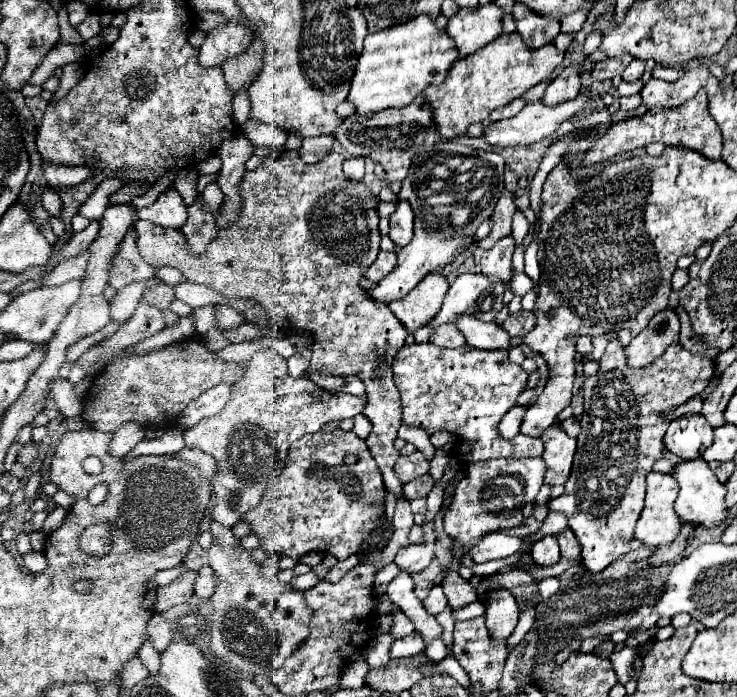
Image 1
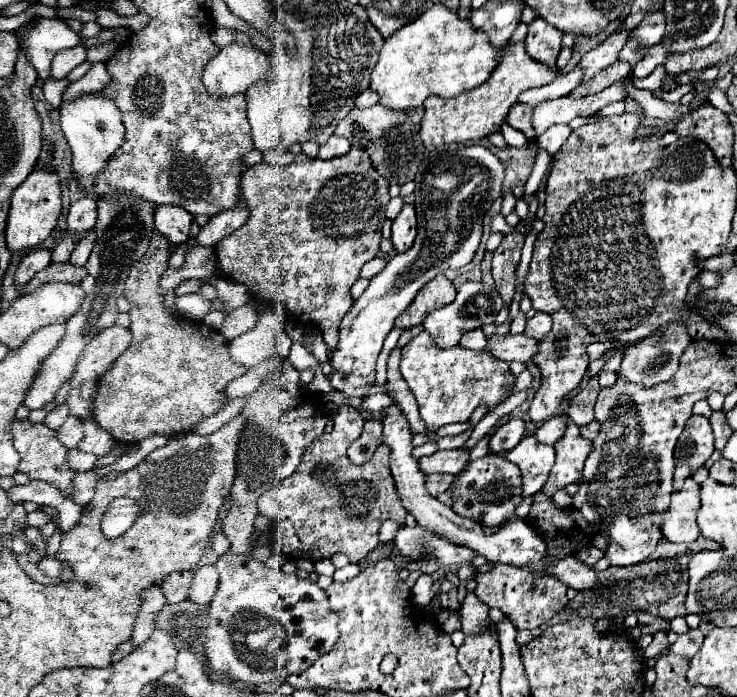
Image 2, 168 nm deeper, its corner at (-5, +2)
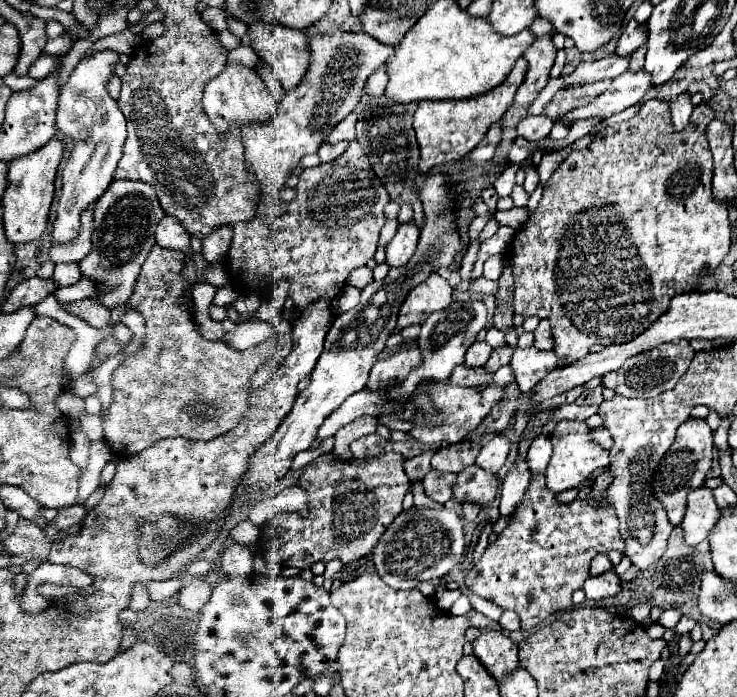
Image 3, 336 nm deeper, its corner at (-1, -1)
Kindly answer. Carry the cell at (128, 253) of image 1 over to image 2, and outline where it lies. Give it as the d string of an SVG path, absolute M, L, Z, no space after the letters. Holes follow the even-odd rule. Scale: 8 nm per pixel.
M153 230L149 240L147 254L137 260L125 280L125 298L131 302L131 346L125 350L117 362L103 374L103 378L97 384L97 398L93 400L93 418L101 428L105 428L117 442L129 442L135 444L149 434L163 434L173 436L179 432L191 430L195 424L199 424L205 416L217 412L225 404L223 390L227 382L233 378L239 378L245 374L245 368L231 362L227 342L221 338L221 334L201 322L189 322L185 318L177 318L173 314L167 314L163 306L163 298L157 294L157 282L161 274L167 268L169 260L169 240L163 238L157 230Z

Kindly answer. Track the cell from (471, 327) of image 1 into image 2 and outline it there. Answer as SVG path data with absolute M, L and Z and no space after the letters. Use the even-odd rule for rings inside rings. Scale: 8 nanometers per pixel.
M507 334L503 340L499 340L497 336L489 336L487 338L487 350L505 362L529 362L537 350L537 340L535 338L527 338L525 334Z

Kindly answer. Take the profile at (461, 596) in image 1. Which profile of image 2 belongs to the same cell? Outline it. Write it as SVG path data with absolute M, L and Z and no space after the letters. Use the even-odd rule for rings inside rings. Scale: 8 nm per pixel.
M467 592L467 596L461 602L461 608L459 608L459 618L461 618L463 634L481 632L487 626L495 628L495 624L491 624L489 618L487 618L487 610L489 608L475 596L475 592Z

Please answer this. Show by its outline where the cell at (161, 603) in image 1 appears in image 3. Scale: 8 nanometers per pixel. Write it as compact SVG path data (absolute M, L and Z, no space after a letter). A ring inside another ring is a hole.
M167 579L167 581L149 581L147 583L147 593L151 595L151 599L155 601L163 601L169 599L171 595L175 595L181 589L181 581L179 579Z

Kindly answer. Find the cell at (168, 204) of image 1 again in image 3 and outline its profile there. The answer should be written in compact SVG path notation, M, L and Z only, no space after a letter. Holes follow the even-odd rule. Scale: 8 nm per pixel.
M165 215L161 219L161 223L157 225L155 241L157 241L157 245L161 245L165 249L175 249L175 251L181 251L185 255L191 251L189 235L185 233L183 225L171 215Z

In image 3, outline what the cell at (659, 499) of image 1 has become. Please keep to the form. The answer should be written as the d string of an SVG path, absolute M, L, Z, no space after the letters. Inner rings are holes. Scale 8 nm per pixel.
M701 487L689 493L685 521L681 523L683 533L685 533L685 543L699 545L701 541L705 541L711 529L717 525L717 519L719 519L719 507L715 503L711 489Z

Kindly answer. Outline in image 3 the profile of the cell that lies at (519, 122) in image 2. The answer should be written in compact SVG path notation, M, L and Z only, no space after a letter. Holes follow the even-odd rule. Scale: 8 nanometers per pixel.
M537 115L537 117L525 117L525 121L521 121L521 125L517 125L517 133L521 137L525 137L527 141L541 141L551 133L553 121L545 115Z

